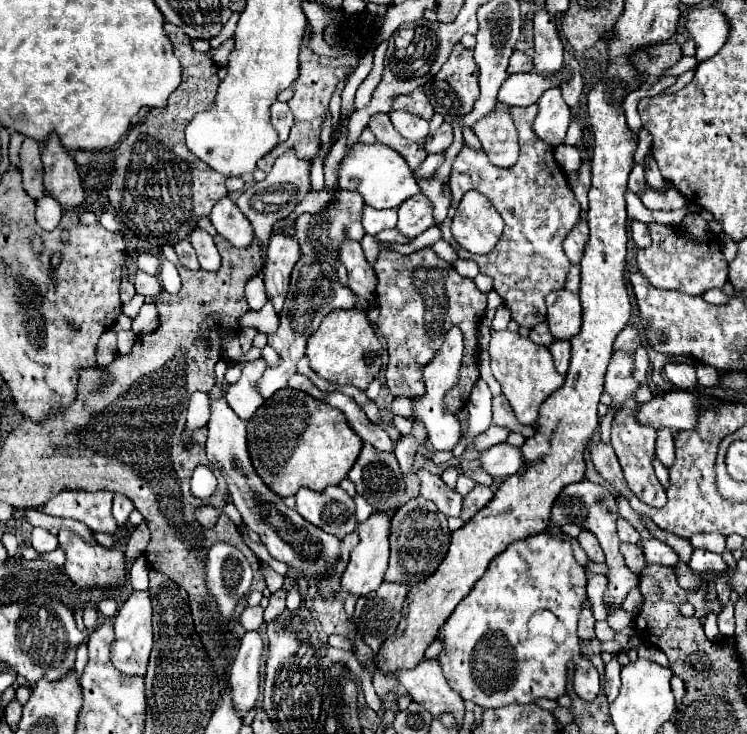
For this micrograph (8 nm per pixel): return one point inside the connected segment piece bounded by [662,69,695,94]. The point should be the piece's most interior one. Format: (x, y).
(682, 80)

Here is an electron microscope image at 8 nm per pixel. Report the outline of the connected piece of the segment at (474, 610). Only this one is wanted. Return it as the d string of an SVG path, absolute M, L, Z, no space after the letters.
M538 533L538 535L532 535L530 539L520 539L516 543L512 543L512 547L508 547L504 553L500 553L496 559L492 559L488 571L484 573L482 579L476 581L476 585L472 587L472 591L466 595L466 599L462 603L458 603L458 607L452 611L452 615L448 617L448 621L442 625L438 637L446 643L446 649L444 653L438 657L440 665L442 665L442 671L450 683L450 687L464 699L464 701L472 701L480 707L486 707L486 709L496 709L496 707L504 707L504 705L510 705L510 703L532 703L540 697L546 697L546 699L558 699L566 693L566 681L568 681L568 663L572 661L576 665L576 675L574 675L574 691L586 699L586 701L592 701L596 697L600 690L600 678L599 673L594 667L590 665L588 661L582 661L580 657L580 642L578 635L576 635L576 623L578 623L578 613L580 613L580 607L586 599L586 571L584 567L580 567L572 555L572 549L570 549L570 543L568 541L558 541L558 539L552 539L548 537L546 533Z

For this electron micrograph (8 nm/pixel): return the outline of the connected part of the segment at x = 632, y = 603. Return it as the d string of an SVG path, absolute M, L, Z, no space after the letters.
M634 587L634 589L628 593L626 601L622 603L622 609L624 609L624 611L634 611L634 613L638 613L640 607L642 607L642 595L640 595L640 589Z

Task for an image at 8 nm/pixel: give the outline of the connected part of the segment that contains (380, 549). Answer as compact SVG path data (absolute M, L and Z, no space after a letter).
M374 511L370 519L358 527L360 543L350 553L348 567L340 581L340 591L346 591L350 595L368 595L370 591L376 591L376 587L380 587L384 571L388 567L388 555L390 555L388 533L390 533L390 517L382 511Z

